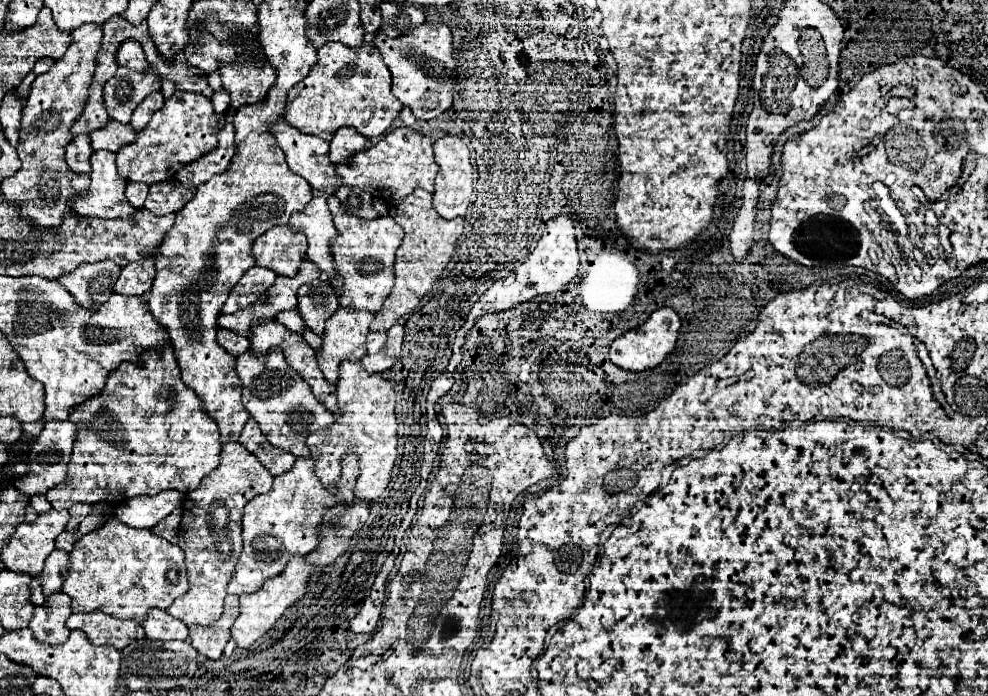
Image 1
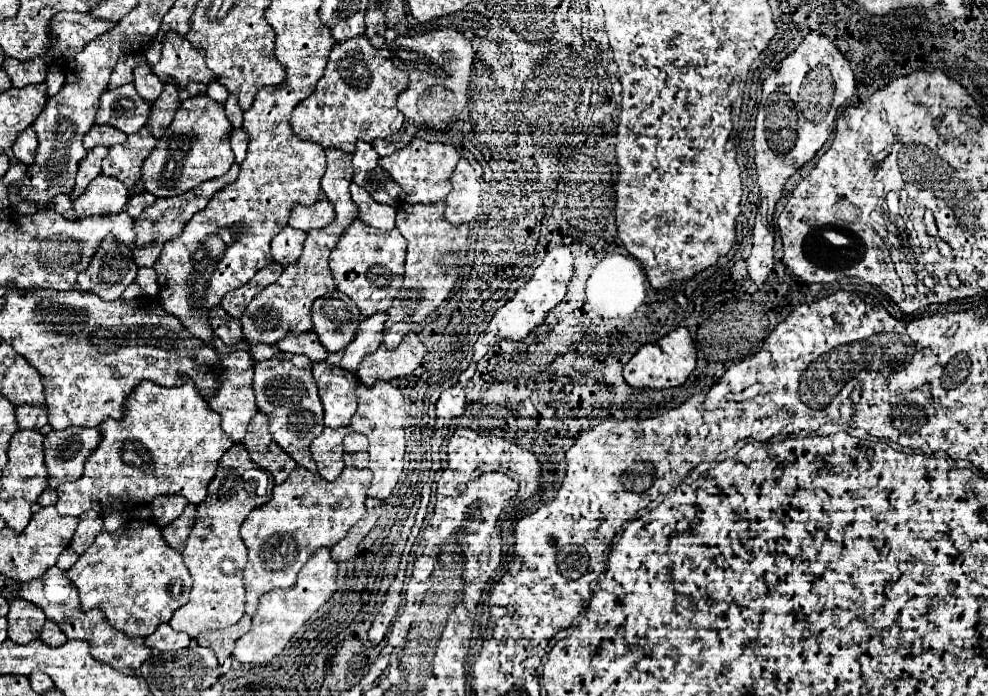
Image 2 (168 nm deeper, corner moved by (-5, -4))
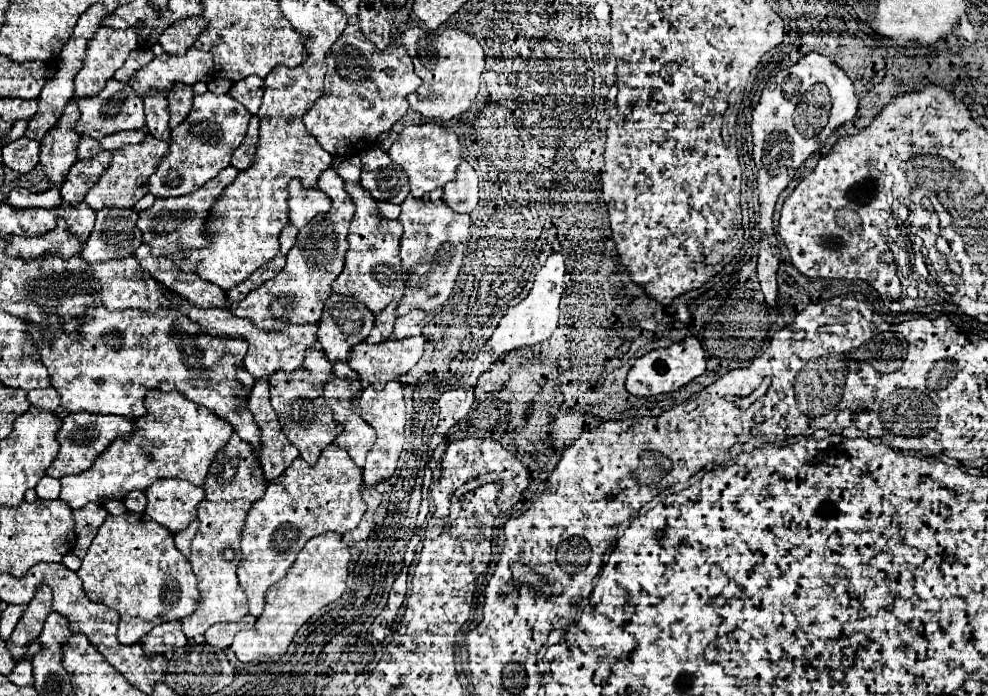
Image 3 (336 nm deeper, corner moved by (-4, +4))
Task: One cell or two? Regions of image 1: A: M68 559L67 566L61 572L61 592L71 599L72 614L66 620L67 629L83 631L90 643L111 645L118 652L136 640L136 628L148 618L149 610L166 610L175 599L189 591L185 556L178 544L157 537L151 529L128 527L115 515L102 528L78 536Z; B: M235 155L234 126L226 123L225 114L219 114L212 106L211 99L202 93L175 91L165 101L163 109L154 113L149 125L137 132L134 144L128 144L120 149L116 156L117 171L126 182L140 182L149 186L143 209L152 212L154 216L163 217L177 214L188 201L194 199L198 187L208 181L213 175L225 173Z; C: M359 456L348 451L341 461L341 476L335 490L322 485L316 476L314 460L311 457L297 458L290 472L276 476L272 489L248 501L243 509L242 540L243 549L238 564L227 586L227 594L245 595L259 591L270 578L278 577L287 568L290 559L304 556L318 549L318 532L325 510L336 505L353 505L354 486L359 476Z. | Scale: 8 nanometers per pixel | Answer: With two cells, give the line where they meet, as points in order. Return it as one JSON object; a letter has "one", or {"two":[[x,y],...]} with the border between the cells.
{"A":{"two":[[72,614],[97,609],[107,615],[118,618],[130,618],[139,623]]},"B":{"two":[[225,122],[218,131],[218,144],[211,151],[188,163],[168,179],[149,186]]},"C":"one"}

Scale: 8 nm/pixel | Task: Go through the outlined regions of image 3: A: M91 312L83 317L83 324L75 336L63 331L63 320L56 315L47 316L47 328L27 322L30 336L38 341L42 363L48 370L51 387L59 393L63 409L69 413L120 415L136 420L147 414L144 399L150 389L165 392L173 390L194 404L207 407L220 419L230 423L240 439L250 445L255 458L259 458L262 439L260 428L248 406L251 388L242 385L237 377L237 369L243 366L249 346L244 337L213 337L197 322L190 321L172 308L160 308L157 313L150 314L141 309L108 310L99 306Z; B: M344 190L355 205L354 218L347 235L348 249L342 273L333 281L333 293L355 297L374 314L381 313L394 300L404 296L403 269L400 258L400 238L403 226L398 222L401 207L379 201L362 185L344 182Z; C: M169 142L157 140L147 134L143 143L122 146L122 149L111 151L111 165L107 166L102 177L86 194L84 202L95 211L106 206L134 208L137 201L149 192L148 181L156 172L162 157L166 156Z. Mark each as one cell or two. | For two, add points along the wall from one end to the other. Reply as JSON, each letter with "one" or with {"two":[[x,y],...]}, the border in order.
{"A":"one","B":{"two":[[378,202],[378,211],[383,216],[396,220]]},"C":"one"}

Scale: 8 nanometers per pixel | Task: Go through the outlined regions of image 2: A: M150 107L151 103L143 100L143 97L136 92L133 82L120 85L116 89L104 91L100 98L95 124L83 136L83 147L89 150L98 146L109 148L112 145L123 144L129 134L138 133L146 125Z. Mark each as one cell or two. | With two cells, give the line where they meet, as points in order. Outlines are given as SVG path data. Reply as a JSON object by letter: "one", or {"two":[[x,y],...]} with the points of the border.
{"A":{"two":[[95,124],[109,124],[128,135]]}}

